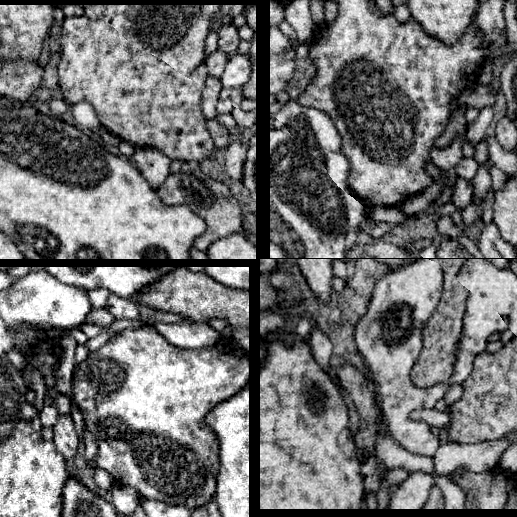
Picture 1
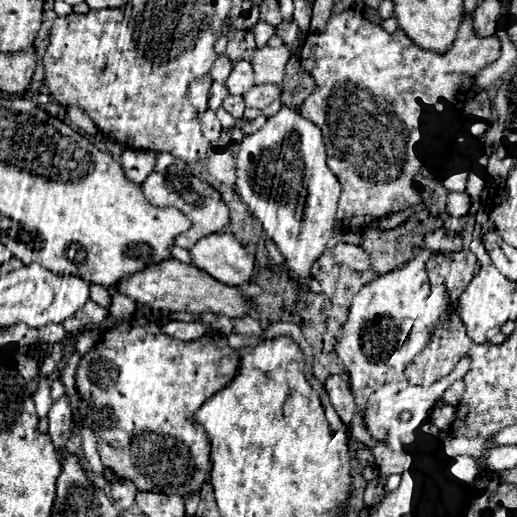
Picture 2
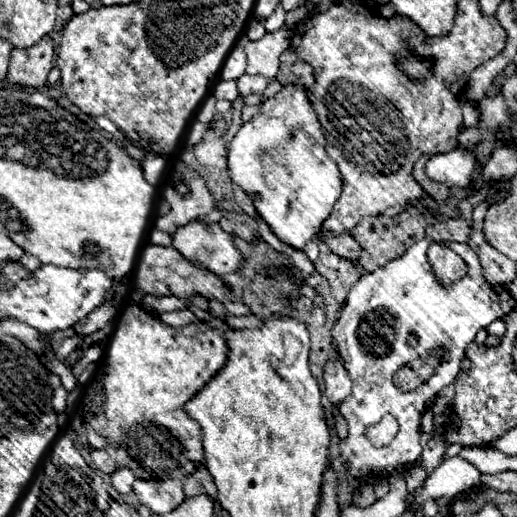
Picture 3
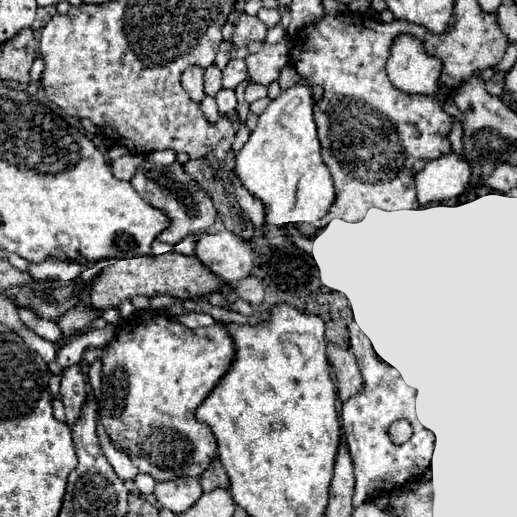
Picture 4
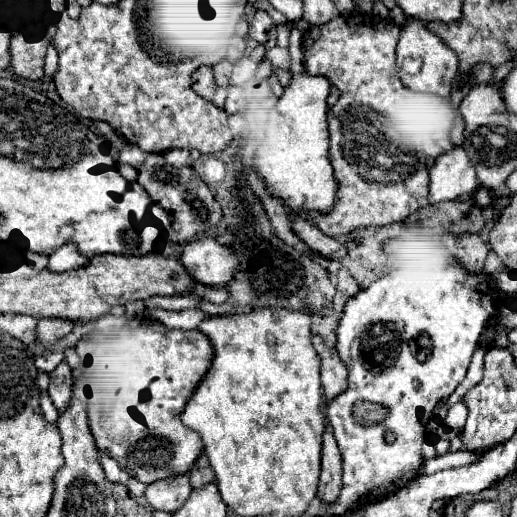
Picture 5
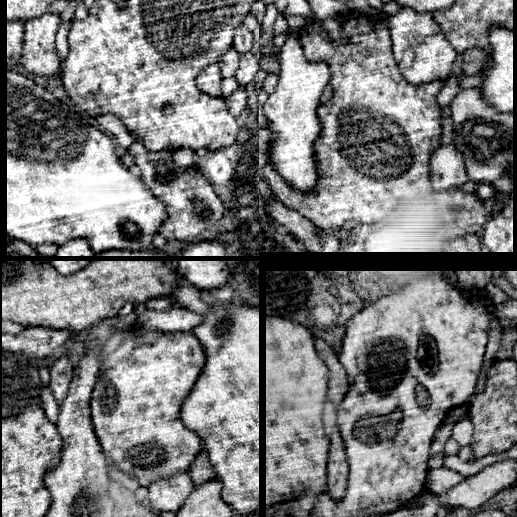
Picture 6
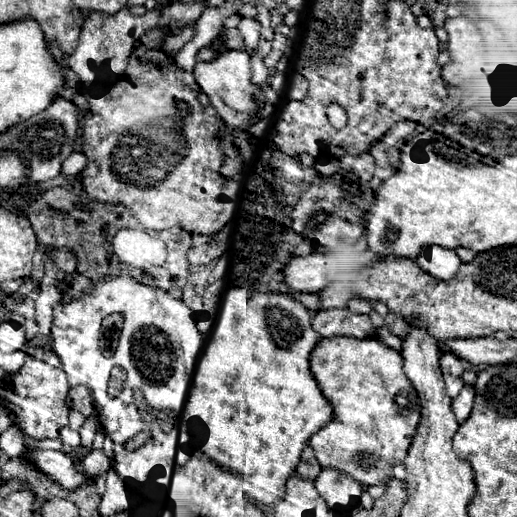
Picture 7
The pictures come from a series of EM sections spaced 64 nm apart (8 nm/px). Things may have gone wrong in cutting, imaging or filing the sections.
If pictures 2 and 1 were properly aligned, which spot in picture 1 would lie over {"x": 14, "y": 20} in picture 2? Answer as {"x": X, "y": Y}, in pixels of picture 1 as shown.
{"x": 25, "y": 24}

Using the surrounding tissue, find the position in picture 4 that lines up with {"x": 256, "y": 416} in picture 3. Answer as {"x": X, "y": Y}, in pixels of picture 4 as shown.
{"x": 273, "y": 417}

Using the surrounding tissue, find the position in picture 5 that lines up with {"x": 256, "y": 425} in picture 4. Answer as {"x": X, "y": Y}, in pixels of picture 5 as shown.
{"x": 246, "y": 427}

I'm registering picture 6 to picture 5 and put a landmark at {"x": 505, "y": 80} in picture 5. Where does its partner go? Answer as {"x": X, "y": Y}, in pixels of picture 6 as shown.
{"x": 500, "y": 73}

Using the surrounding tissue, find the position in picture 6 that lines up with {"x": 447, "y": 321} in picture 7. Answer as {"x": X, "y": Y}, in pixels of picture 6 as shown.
{"x": 66, "y": 316}

